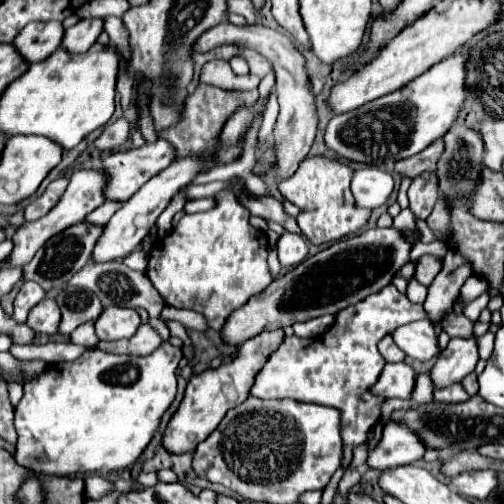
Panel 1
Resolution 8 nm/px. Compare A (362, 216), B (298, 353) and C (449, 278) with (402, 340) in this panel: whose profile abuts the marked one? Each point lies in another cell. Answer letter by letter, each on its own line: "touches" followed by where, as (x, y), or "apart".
A: apart
B: touches (406, 324)
C: touches (430, 321)

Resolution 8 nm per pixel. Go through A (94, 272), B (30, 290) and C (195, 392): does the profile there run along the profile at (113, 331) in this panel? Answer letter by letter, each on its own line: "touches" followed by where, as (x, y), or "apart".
A: touches (121, 306)
B: apart
C: apart

